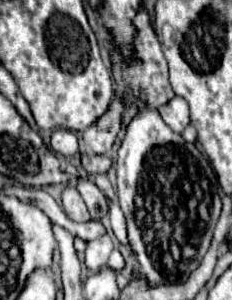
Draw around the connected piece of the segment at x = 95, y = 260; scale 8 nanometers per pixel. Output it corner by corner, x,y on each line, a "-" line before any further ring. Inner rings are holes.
108,234
96,238
96,240
90,240
88,242
88,248
86,248
86,268
90,272
98,272
102,270
106,264
108,264
108,256
112,252
112,240

